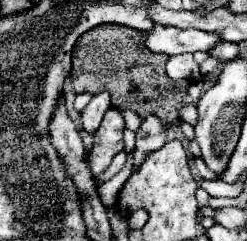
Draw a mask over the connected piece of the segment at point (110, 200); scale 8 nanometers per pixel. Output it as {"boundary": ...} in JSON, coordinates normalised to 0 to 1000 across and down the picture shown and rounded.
{"boundary":[[[543,627],[514,639],[514,668],[502,697],[457,739],[397,772],[397,805],[409,838],[437,867],[457,863],[474,834],[478,801],[502,759],[534,718],[534,680],[543,664]]]}

